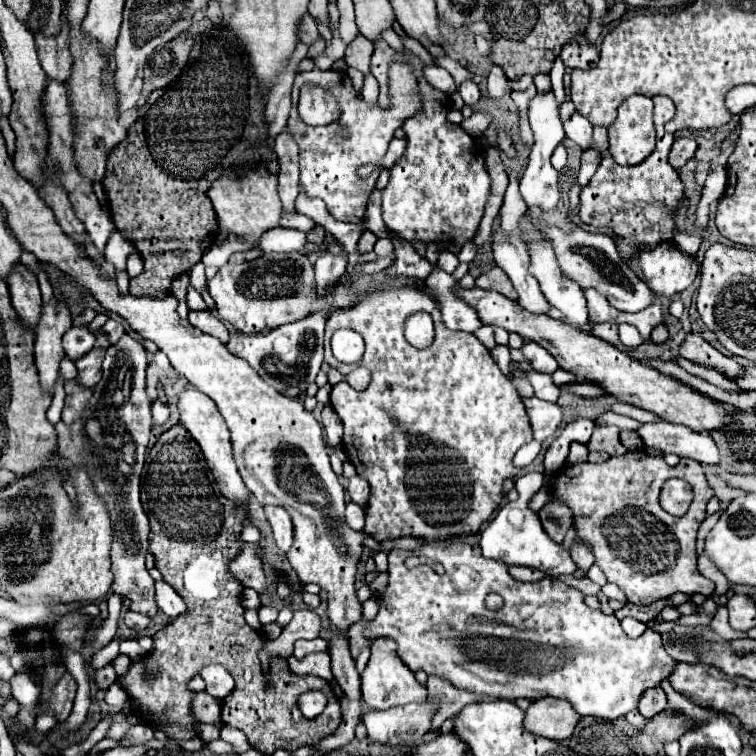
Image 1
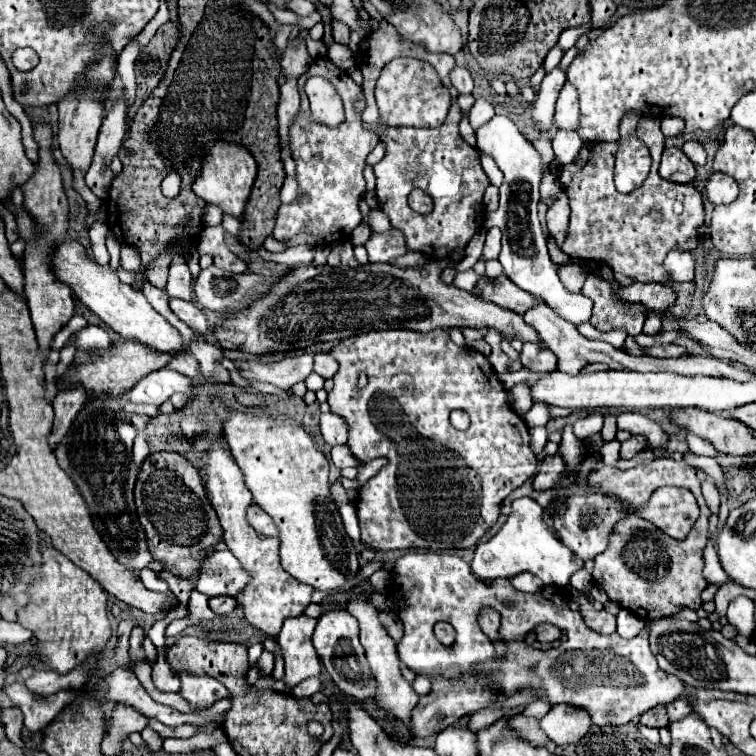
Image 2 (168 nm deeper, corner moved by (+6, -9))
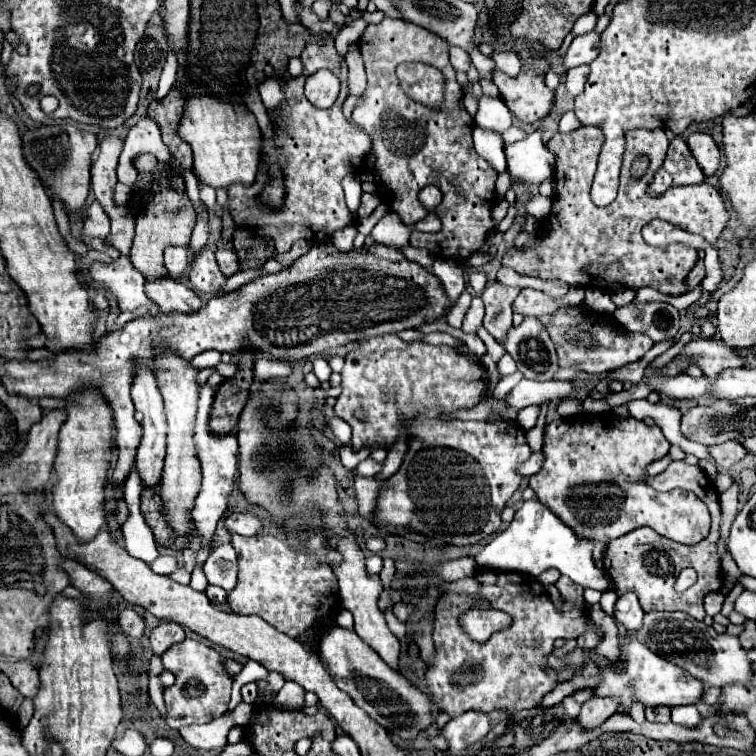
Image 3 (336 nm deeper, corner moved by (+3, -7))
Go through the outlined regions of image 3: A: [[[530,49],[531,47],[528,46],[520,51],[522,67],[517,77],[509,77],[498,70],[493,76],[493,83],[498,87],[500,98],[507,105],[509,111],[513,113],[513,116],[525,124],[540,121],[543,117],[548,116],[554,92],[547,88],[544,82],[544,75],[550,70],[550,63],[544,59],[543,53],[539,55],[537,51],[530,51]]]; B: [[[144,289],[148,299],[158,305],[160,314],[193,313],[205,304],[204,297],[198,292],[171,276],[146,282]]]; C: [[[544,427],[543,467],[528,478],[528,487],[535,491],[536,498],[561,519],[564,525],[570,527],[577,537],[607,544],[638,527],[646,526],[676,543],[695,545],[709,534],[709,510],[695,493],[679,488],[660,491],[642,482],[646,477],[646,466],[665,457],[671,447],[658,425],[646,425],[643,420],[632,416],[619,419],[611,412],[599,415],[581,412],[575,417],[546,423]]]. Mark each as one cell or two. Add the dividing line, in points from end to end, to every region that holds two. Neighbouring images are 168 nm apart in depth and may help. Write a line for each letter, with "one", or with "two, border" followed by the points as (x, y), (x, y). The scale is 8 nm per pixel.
A: one
B: one
C: one

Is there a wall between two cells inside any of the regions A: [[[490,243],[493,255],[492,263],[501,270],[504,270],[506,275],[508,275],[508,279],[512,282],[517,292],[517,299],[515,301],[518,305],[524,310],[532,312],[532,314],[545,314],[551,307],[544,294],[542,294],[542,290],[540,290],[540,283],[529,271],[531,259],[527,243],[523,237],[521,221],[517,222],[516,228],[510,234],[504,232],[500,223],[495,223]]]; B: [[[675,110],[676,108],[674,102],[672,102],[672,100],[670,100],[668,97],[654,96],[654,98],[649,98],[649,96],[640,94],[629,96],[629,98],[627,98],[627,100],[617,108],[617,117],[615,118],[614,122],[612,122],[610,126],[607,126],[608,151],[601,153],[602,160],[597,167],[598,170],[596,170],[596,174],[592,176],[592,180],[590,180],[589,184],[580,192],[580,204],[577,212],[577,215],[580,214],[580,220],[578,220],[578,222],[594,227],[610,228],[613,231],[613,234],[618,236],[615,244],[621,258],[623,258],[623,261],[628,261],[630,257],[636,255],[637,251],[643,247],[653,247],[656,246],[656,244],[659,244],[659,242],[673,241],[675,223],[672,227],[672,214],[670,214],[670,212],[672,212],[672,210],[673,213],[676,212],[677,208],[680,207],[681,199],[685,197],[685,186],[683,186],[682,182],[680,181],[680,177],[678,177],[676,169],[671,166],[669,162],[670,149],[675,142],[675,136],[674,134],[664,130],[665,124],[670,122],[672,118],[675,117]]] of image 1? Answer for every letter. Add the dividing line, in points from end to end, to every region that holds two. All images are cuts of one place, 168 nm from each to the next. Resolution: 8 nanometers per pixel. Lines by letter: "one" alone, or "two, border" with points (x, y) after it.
A: one
B: two, border (652, 98), (652, 121), (656, 133), (653, 150), (633, 165), (618, 163), (608, 150)

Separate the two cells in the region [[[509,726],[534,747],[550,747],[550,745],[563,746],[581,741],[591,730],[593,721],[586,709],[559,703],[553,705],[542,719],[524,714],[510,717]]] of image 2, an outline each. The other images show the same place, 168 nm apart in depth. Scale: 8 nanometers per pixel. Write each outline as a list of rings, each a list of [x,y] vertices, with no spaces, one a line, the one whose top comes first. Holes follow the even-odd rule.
[[[568,703],[553,705],[539,722],[540,728],[548,735],[554,746],[581,741],[593,726],[591,715],[586,709]]]
[[[524,714],[516,715],[510,717],[509,726],[524,741],[528,741],[534,747],[550,747],[552,745],[548,735],[540,728],[539,719],[524,716]]]

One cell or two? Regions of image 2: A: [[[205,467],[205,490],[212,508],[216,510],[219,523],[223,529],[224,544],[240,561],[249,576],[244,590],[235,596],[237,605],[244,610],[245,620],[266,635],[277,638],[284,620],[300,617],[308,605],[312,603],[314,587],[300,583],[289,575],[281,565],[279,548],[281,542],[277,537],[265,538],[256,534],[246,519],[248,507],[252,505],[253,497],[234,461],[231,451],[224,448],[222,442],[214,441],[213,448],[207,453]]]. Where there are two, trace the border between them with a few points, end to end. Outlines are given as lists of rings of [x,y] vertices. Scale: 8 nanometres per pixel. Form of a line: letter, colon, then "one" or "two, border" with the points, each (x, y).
A: one

